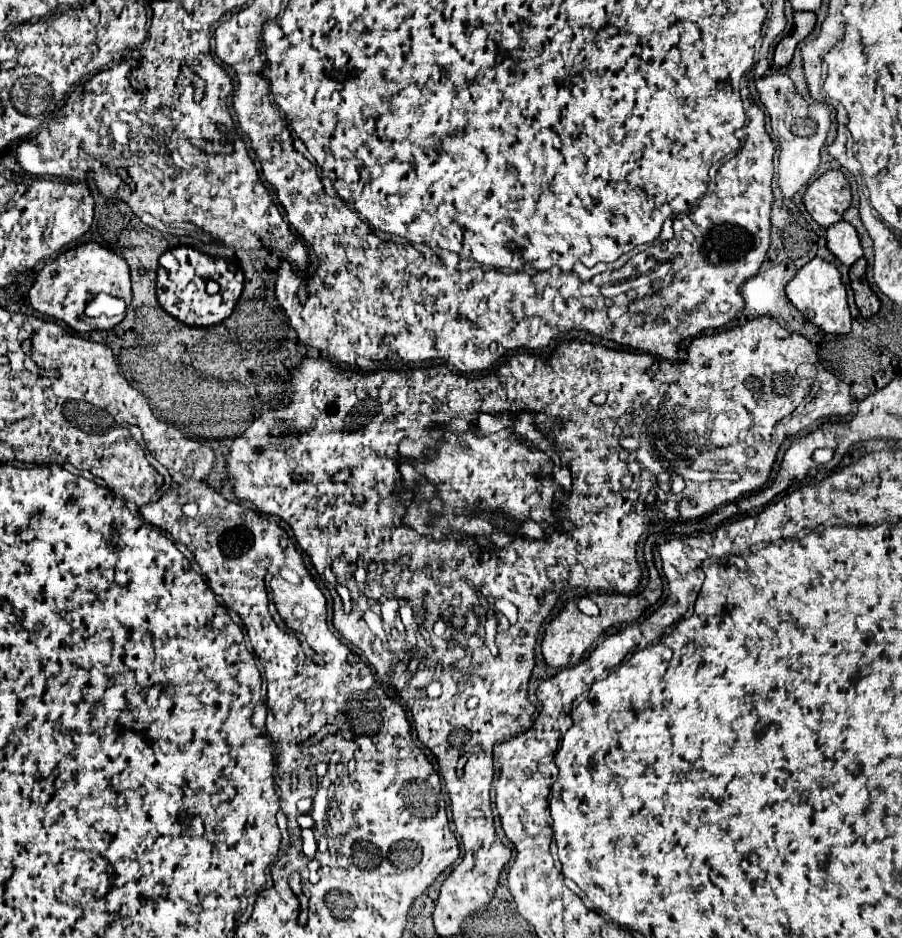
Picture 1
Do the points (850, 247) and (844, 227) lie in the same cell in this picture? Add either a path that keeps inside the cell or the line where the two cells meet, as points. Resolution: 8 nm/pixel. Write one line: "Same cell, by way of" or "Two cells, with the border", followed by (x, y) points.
Same cell, by way of (846, 237)

